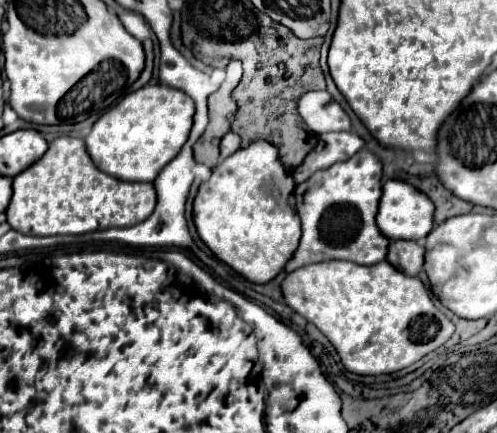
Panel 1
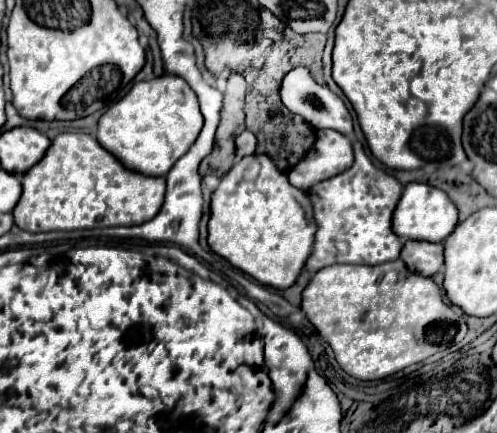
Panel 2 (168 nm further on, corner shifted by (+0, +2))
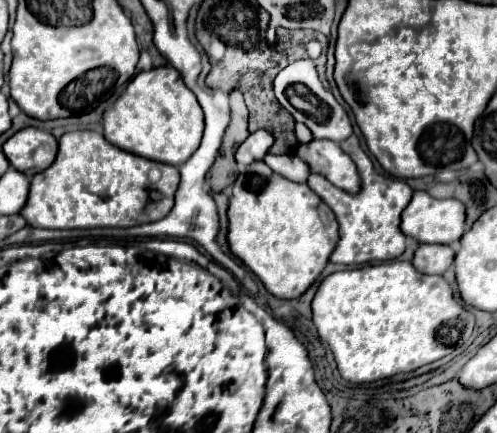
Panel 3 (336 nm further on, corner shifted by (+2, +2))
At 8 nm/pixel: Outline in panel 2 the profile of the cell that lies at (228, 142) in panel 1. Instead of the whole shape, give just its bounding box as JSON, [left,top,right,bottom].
[235,131,257,161]

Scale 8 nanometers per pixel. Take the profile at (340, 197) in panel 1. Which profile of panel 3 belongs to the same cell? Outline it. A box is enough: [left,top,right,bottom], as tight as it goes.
[309,135,413,265]

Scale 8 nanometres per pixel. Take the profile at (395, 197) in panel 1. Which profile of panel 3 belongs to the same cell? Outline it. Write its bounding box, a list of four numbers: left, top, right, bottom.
[401,191,465,245]

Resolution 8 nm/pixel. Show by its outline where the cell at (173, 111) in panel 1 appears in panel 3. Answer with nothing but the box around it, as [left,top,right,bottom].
[103,67,203,165]

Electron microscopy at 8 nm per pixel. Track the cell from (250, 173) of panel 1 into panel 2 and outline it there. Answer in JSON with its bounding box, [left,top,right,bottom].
[207,153,315,289]

